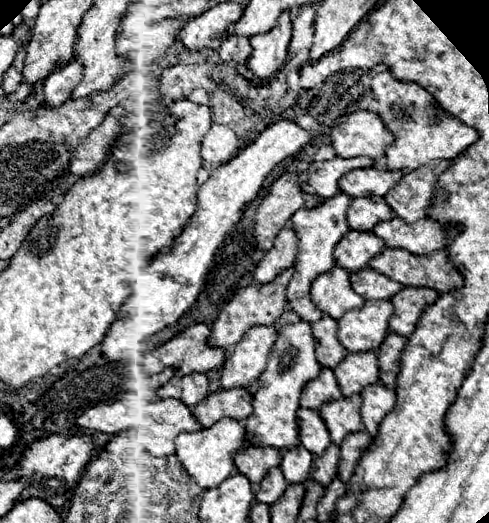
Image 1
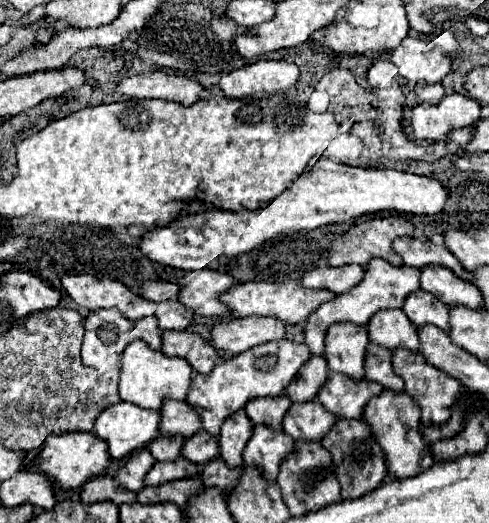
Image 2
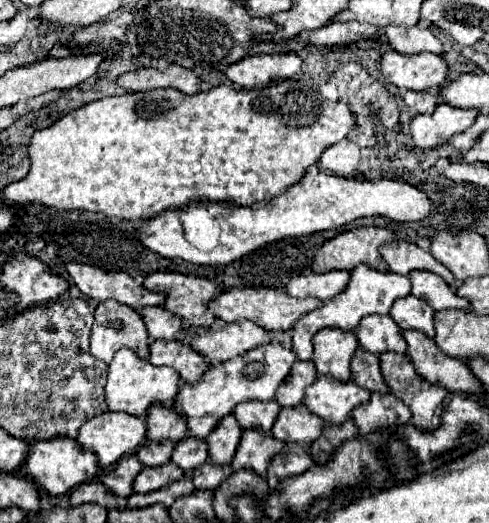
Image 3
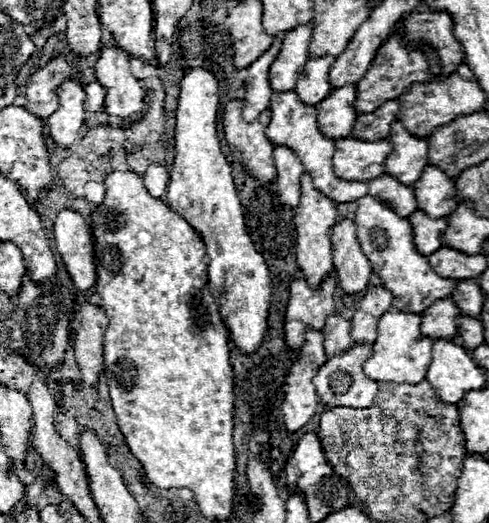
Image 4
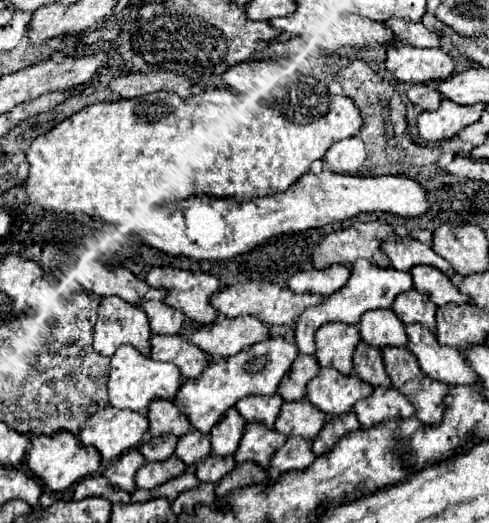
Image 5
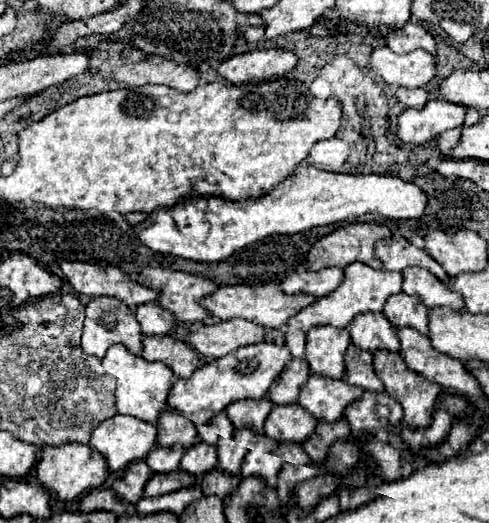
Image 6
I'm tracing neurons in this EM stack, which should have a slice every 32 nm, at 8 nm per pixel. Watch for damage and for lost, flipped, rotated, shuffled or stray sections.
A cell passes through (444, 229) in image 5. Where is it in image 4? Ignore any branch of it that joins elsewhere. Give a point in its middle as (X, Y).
(245, 24)

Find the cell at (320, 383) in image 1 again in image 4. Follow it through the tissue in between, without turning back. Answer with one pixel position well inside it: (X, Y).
(428, 236)

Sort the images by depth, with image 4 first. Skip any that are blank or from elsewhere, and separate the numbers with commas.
4, 2, 6, 3, 5, 1

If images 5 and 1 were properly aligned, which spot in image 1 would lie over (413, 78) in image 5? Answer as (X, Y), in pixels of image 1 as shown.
(215, 43)

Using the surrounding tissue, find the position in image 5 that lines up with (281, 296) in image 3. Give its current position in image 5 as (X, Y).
(285, 292)

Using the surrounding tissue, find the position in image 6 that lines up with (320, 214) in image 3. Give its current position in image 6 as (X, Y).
(312, 210)

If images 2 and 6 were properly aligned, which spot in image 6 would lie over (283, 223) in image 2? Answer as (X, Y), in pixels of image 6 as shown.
(266, 228)

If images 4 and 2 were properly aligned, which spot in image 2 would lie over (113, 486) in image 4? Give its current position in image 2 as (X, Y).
(21, 99)

